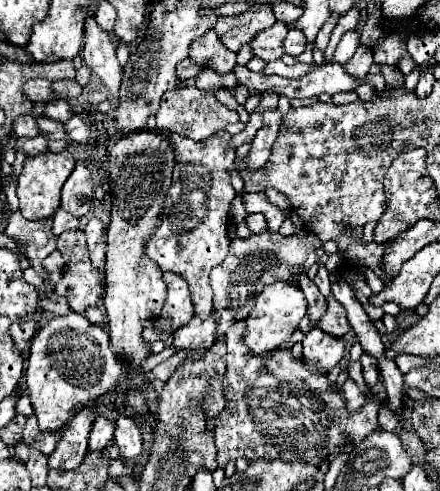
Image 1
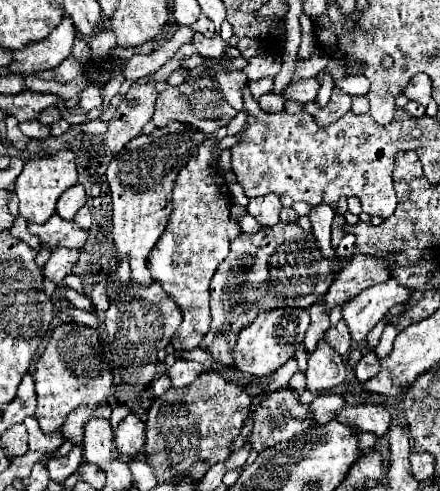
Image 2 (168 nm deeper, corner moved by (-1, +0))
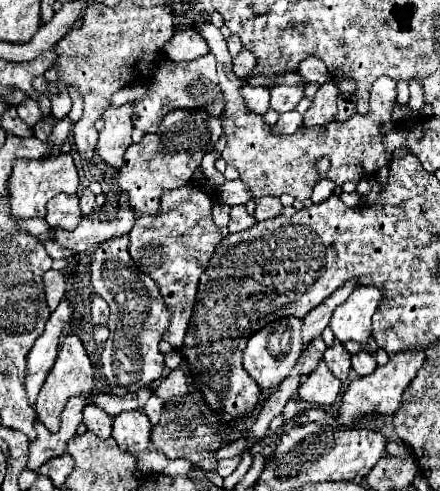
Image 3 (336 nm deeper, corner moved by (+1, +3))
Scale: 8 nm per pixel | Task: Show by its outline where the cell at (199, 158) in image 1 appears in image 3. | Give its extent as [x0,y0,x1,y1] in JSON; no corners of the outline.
[129,185,223,347]

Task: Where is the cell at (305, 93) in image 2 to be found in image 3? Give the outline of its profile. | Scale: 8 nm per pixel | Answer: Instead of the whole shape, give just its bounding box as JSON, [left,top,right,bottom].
[270,85,303,113]

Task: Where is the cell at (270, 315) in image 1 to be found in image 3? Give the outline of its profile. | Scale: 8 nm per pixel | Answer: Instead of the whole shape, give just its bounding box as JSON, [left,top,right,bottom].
[243,317,303,389]

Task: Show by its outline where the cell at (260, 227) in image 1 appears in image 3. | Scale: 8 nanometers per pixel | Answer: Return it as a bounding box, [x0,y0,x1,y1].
[227,205,257,233]

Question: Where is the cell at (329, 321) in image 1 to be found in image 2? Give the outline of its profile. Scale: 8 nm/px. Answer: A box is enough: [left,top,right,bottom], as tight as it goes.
[325,320,351,356]

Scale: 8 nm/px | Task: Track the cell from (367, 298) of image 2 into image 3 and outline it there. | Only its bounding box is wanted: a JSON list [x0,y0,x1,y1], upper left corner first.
[331,287,383,343]

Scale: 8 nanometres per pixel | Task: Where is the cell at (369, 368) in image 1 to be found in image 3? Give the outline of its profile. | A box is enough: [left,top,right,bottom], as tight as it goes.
[351,349,377,375]

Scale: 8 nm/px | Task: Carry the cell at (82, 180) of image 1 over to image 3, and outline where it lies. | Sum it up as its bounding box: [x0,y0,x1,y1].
[45,193,81,229]

